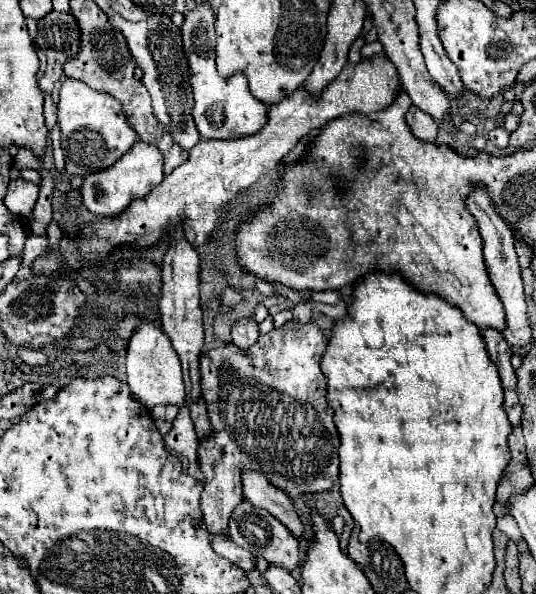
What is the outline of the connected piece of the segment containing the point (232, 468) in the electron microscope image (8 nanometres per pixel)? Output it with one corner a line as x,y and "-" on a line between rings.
292,320
280,328
274,328
270,334
260,334
258,342
248,348
248,352
240,352
228,344
200,356
200,388
212,432
200,440
198,464
204,474
202,514
212,536
228,538
228,520
232,510
244,500
244,470
264,472
264,476
290,498
324,492
328,486
338,482
340,434
334,424
334,410
326,400
324,374
320,370
320,360
328,348
328,340
330,338
316,322
302,324

